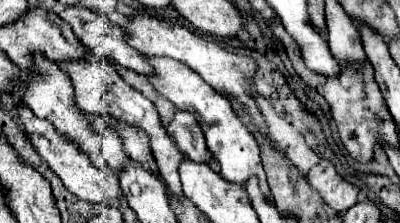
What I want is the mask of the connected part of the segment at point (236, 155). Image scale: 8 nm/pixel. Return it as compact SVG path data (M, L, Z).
M151 58L149 62L155 70L153 76L149 76L155 90L163 98L173 102L177 108L191 110L195 114L195 118L201 124L201 130L205 134L207 148L209 148L213 160L219 164L219 176L225 178L227 182L239 184L243 188L247 186L249 178L257 176L263 196L267 200L271 200L273 194L269 192L269 186L267 186L267 180L265 180L265 172L263 172L263 164L261 164L261 156L259 156L259 144L257 144L255 136L247 130L247 126L239 120L239 116L233 114L233 108L231 108L229 100L225 100L219 92L209 88L209 84L205 84L205 80L201 80L201 76L197 76L197 72L185 68L185 64L181 64L177 60Z

